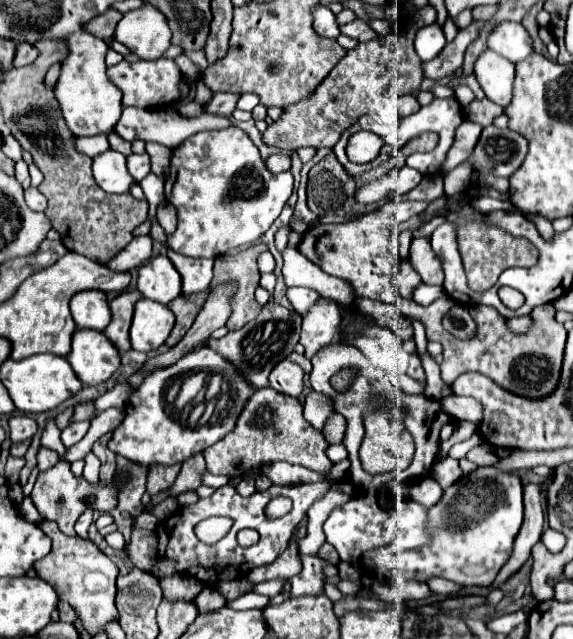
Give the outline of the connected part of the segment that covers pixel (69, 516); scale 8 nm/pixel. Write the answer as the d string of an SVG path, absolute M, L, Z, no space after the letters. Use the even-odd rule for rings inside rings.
M60 461L58 465L54 465L52 469L44 471L38 475L36 479L36 485L32 489L32 503L36 505L38 513L44 517L44 519L50 519L58 525L58 529L66 535L74 535L74 523L76 519L80 517L82 511L86 511L88 507L96 507L98 505L98 511L104 513L110 512L110 509L116 507L118 503L118 489L128 481L128 477L120 477L118 481L112 479L110 483L88 483L84 477L76 477L72 471L70 471L70 465Z

